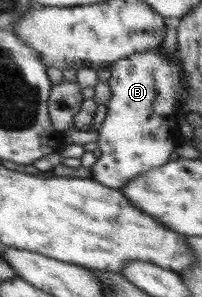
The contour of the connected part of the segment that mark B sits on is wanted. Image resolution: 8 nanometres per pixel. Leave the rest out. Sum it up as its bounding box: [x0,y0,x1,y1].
[89,45,185,189]

